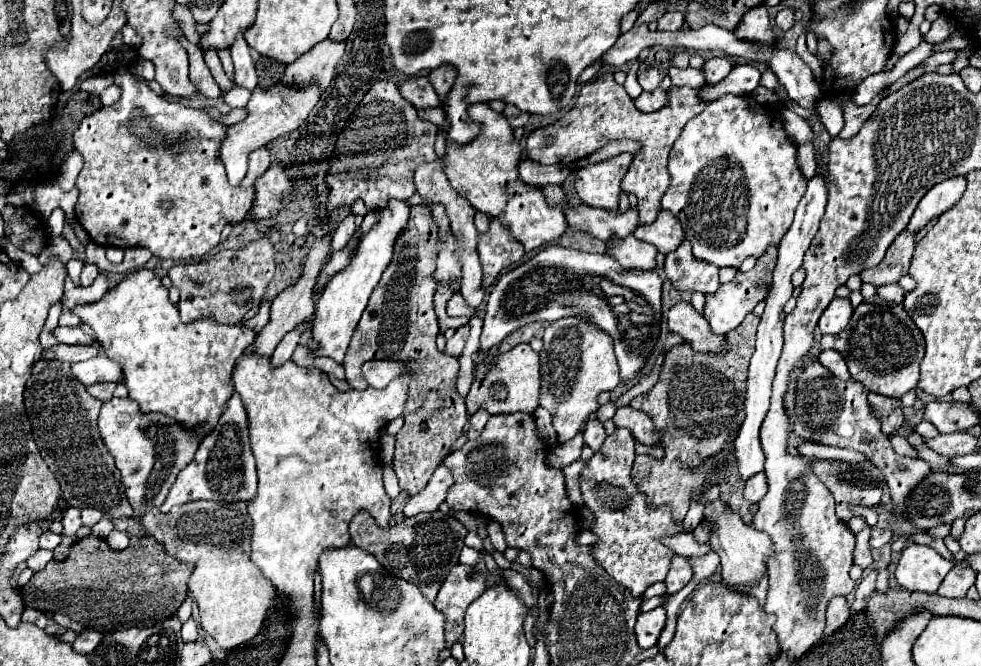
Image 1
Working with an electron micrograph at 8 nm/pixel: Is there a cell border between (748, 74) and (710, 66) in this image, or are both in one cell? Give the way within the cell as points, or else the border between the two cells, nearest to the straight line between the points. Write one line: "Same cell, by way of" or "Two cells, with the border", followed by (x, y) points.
Two cells, with the border (706, 84), (714, 84), (718, 81), (721, 81), (726, 75), (728, 75), (729, 70), (732, 70), (732, 67), (736, 64), (736, 62)

